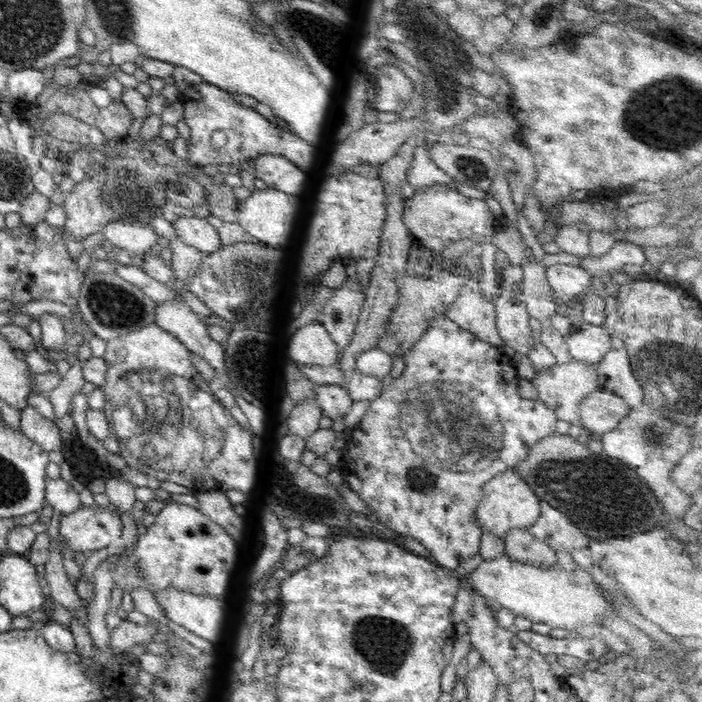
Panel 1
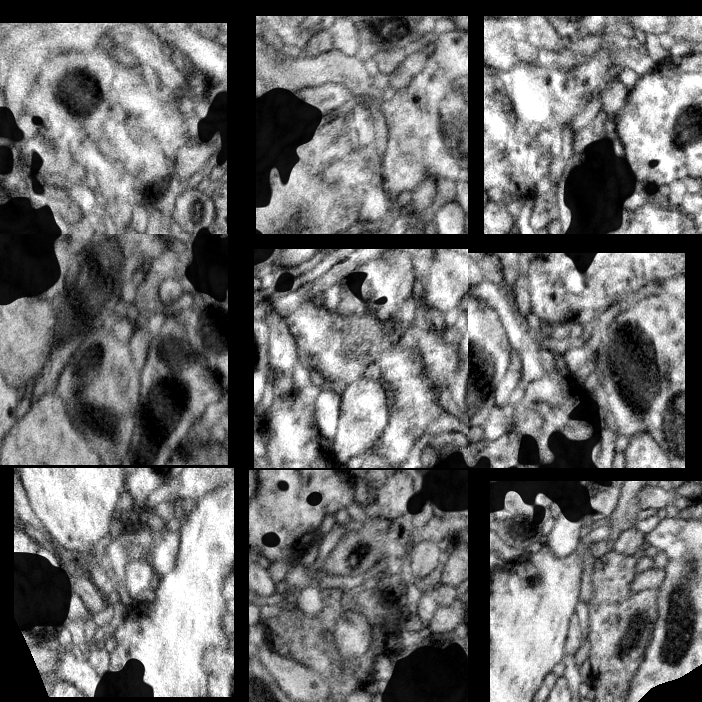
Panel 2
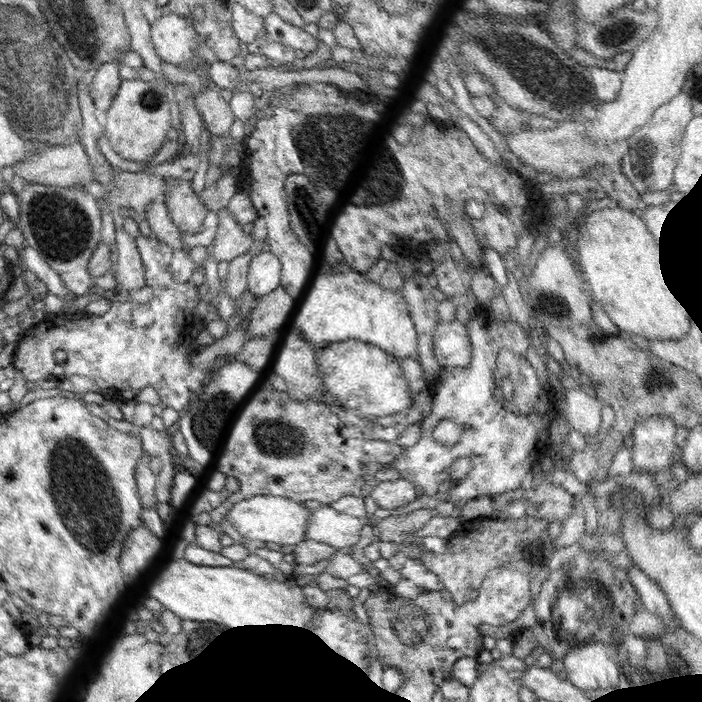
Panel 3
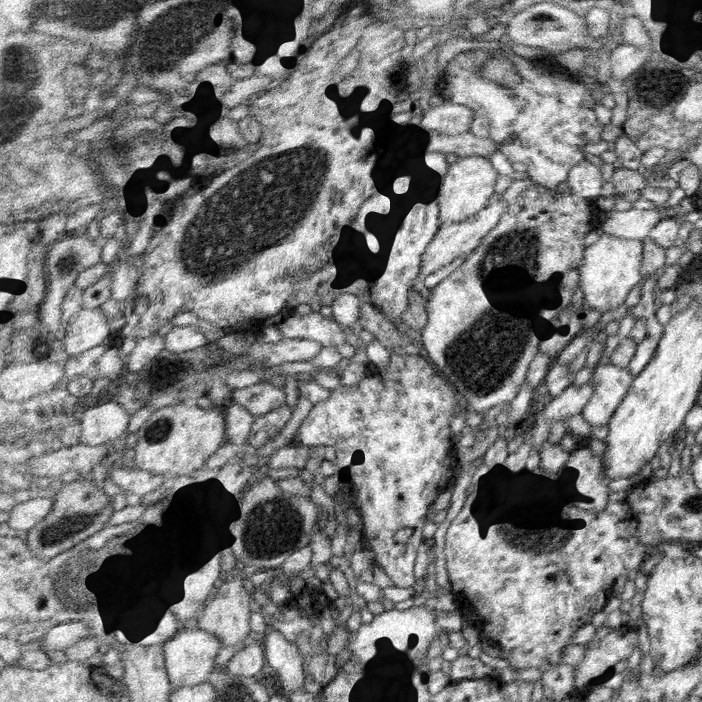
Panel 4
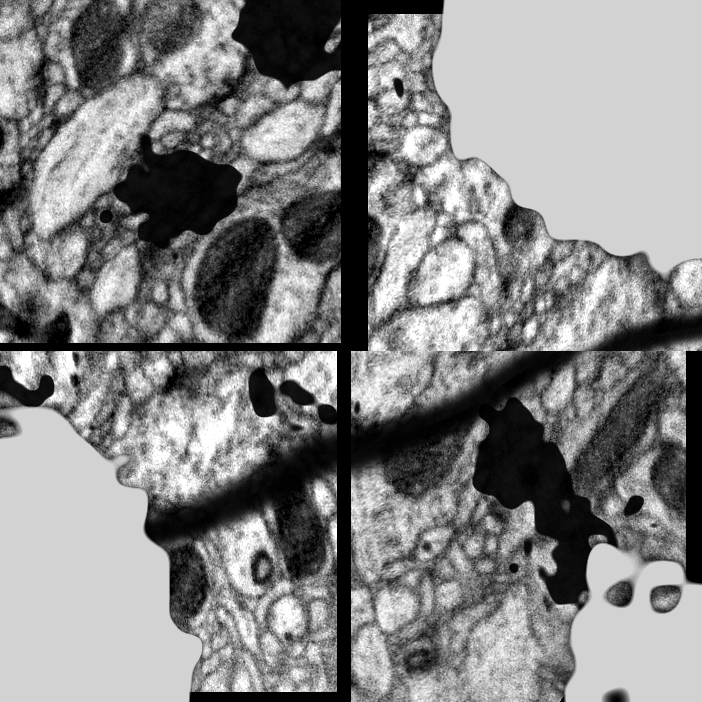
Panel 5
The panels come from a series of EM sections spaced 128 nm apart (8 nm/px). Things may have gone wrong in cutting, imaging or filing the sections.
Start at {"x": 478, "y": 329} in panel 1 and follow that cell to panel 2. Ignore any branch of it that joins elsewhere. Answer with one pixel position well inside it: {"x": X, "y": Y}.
{"x": 323, "y": 184}

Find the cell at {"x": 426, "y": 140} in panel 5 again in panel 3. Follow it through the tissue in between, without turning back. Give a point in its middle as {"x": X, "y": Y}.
{"x": 394, "y": 495}

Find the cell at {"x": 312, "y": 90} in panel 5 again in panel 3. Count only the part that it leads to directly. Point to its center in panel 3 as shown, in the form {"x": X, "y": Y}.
{"x": 328, "y": 528}

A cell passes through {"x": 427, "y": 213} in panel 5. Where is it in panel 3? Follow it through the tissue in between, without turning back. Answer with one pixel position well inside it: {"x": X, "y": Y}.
{"x": 292, "y": 360}

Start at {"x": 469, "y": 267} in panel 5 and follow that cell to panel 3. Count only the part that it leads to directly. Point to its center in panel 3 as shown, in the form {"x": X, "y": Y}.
{"x": 365, "y": 381}

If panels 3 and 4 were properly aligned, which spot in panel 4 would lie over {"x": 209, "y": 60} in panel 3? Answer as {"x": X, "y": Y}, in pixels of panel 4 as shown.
{"x": 126, "y": 372}

